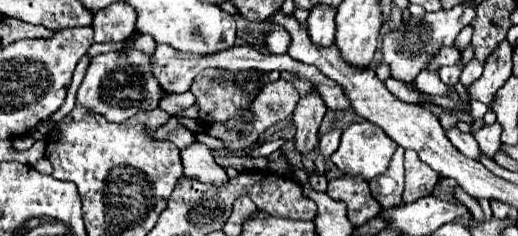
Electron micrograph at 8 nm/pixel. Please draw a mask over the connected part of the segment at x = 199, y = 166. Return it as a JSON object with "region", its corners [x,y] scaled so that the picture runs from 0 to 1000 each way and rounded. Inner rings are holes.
{"region":[[[375,597],[371,614],[347,640],[347,665],[351,665],[351,708],[355,708],[359,750],[371,750],[394,775],[436,775],[440,767],[436,725],[413,691],[409,648],[394,606]]]}

